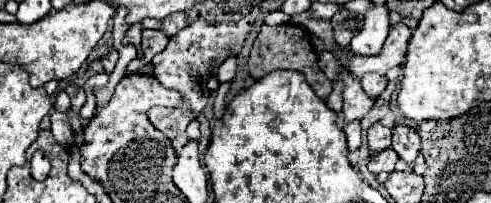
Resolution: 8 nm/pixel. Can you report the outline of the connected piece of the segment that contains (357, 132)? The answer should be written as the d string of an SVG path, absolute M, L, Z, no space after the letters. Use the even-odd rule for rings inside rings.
M359 121L347 123L347 125L343 127L343 131L345 131L345 135L347 135L349 151L355 151L355 149L359 149L359 145L361 145L361 125L359 125Z

